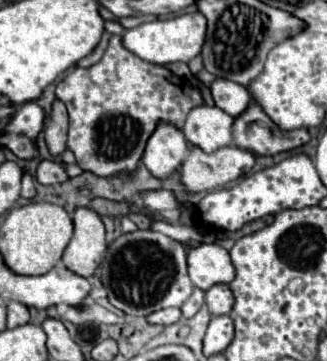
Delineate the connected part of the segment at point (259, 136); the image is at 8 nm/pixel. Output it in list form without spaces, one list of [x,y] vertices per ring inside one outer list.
[[[251,103],[247,111],[243,111],[239,119],[235,119],[233,139],[237,147],[247,149],[255,155],[269,157],[309,143],[309,133],[307,129],[283,131],[275,127],[275,123],[267,119],[265,111],[257,103]]]

